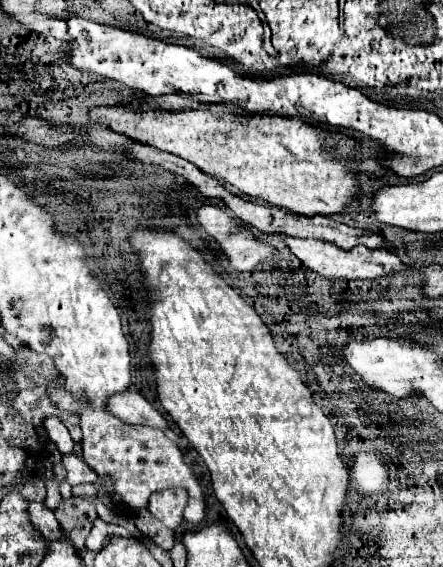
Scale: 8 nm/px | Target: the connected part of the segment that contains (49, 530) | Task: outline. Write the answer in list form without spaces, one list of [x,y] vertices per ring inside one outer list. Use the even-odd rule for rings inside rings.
[[[31,501],[29,503],[29,517],[31,517],[31,523],[43,533],[43,537],[47,541],[59,541],[59,537],[63,537],[59,521],[55,519],[53,511],[49,511],[45,507],[45,503]]]

